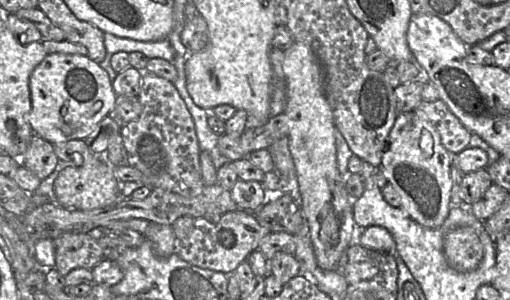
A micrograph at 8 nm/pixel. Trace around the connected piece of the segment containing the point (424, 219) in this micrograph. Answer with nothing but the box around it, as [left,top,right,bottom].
[380,111,453,228]

